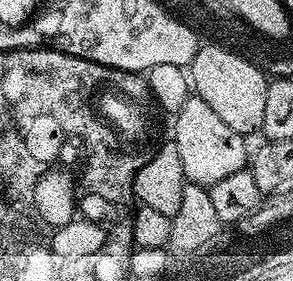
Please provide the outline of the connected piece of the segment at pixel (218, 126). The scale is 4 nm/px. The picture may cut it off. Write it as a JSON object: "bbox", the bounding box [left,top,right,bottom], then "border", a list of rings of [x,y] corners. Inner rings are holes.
{"bbox":[171,94,250,186],"border":[[[195,94],[189,95],[180,112],[175,113],[176,125],[172,128],[171,139],[178,146],[178,155],[182,158],[184,179],[190,184],[211,186],[230,178],[230,174],[245,171],[250,160],[250,148],[247,148],[245,137],[239,136],[208,103]]]}

